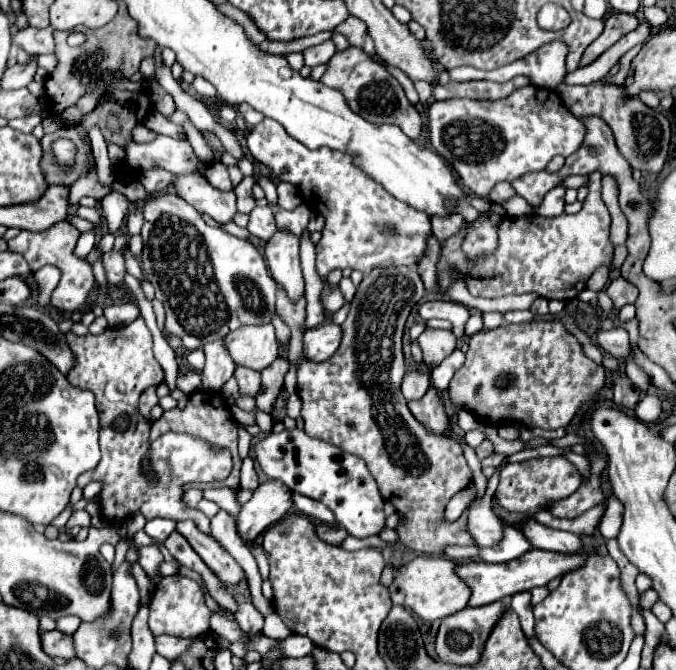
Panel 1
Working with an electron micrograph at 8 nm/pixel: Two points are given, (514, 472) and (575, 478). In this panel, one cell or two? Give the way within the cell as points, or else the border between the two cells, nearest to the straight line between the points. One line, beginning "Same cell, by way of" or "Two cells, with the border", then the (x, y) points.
Same cell, by way of (516, 468), (530, 483), (549, 492)

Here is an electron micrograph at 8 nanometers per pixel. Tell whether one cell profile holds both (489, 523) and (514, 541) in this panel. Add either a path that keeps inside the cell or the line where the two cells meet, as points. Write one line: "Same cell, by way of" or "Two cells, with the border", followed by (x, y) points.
Two cells, with the border (479, 546), (494, 547), (495, 545), (501, 543), (505, 525)

